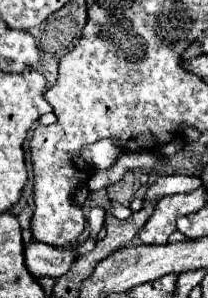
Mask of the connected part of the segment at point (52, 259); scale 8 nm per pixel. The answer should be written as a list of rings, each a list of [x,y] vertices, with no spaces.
[[[91,233],[91,237],[77,249],[55,249],[39,241],[29,241],[25,245],[25,263],[35,277],[53,277],[53,279],[63,277],[77,255],[93,249],[95,237],[97,235]]]

